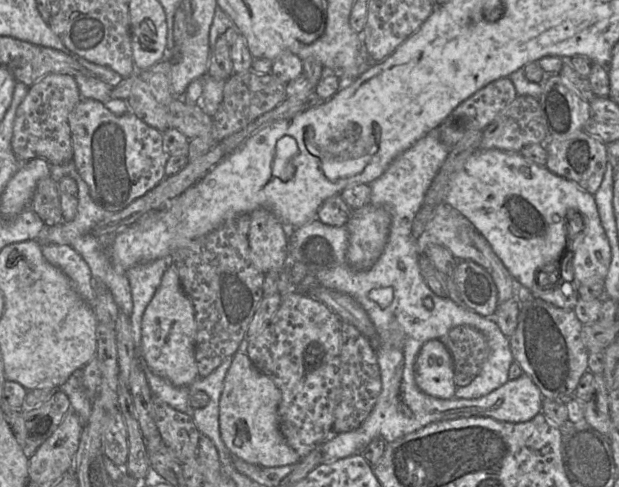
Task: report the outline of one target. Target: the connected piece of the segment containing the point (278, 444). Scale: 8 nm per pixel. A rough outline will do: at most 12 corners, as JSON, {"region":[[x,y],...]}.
{"region":[[235,353],[219,404],[231,455],[302,460],[279,430],[281,392]]}

